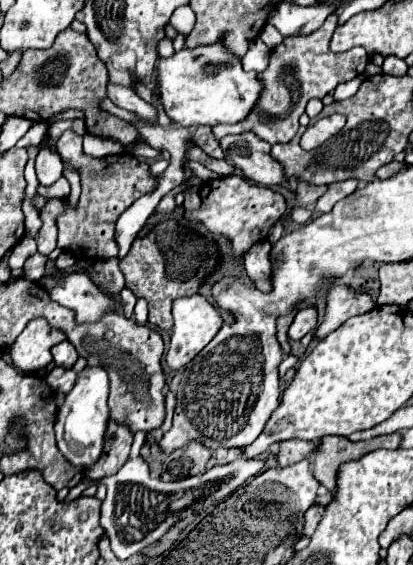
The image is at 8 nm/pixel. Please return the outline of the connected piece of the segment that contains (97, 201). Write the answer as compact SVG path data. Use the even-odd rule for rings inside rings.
M64 131L58 139L58 151L62 155L62 161L66 165L72 165L80 171L80 183L82 183L82 195L78 209L66 209L58 217L58 247L70 251L76 259L108 259L118 257L118 245L116 245L116 219L122 211L132 205L132 201L140 199L152 185L156 185L158 175L150 173L150 165L146 161L136 159L134 155L120 153L112 157L92 159L84 155L82 151L82 137L74 131Z

